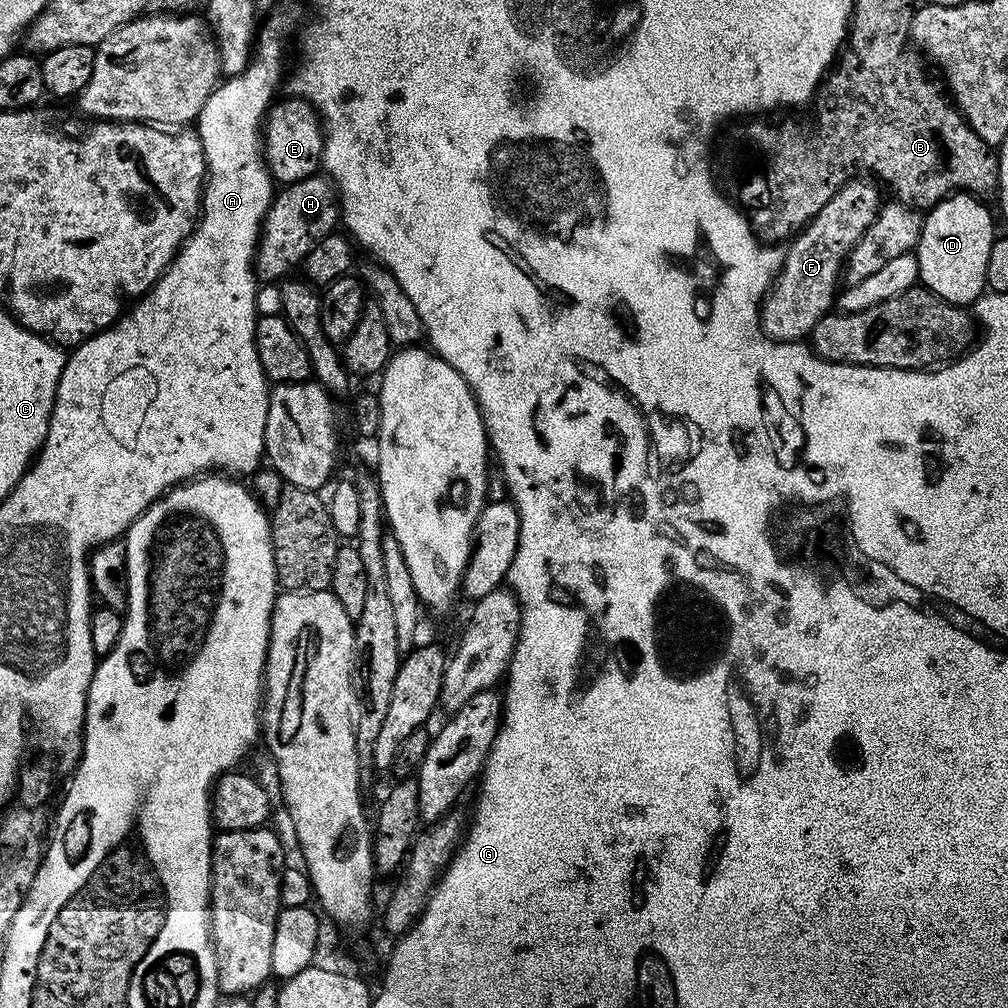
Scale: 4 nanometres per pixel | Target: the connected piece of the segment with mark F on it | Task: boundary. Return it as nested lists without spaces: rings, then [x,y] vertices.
[[[868,178],[849,179],[848,183],[843,184],[834,194],[834,198],[830,198],[830,202],[826,202],[826,206],[822,206],[822,210],[818,210],[816,217],[809,224],[804,225],[796,233],[791,243],[787,245],[789,248],[788,253],[784,256],[784,265],[781,268],[779,265],[771,287],[758,308],[758,323],[764,329],[765,336],[769,336],[772,341],[803,341],[811,333],[813,326],[823,316],[827,316],[833,311],[834,301],[838,295],[836,279],[839,276],[841,279],[842,273],[846,268],[848,256],[862,238],[862,234],[866,234],[866,230],[874,222],[877,212],[882,207],[880,192],[871,182],[873,183]]]

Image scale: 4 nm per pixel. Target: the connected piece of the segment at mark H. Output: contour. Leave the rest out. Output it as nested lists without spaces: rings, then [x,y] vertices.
[[[317,174],[302,182],[283,185],[273,195],[268,213],[260,225],[260,239],[256,241],[254,271],[257,281],[273,280],[279,282],[289,274],[295,273],[303,265],[306,254],[322,242],[322,238],[337,231],[341,219],[338,193],[331,181]]]

